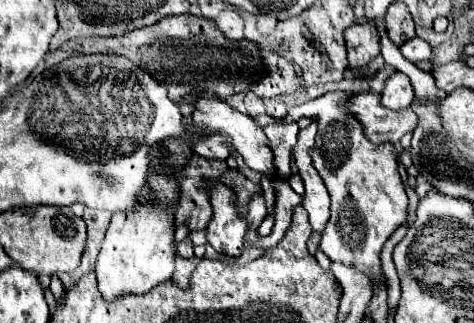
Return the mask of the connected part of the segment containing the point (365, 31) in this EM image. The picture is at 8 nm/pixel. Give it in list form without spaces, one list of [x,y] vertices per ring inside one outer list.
[[[373,22],[353,24],[345,30],[345,48],[351,68],[363,68],[379,56],[379,38]]]

